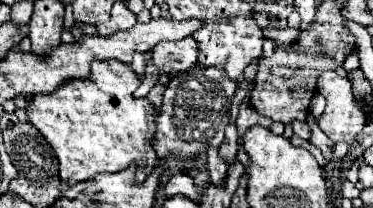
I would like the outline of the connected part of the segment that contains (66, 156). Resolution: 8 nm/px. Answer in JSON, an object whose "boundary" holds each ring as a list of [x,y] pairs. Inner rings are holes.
{"boundary":[[[92,61],[90,77],[88,79],[68,79],[62,85],[58,85],[52,93],[38,93],[30,95],[26,103],[26,113],[30,123],[44,135],[44,139],[54,149],[58,161],[60,161],[60,179],[66,185],[74,185],[78,181],[88,181],[88,177],[94,177],[98,173],[106,171],[122,171],[130,163],[138,163],[136,182],[142,183],[150,169],[158,163],[154,153],[154,133],[156,133],[156,111],[148,103],[148,99],[136,99],[132,93],[138,87],[138,75],[130,71],[128,65],[120,61]]]}

